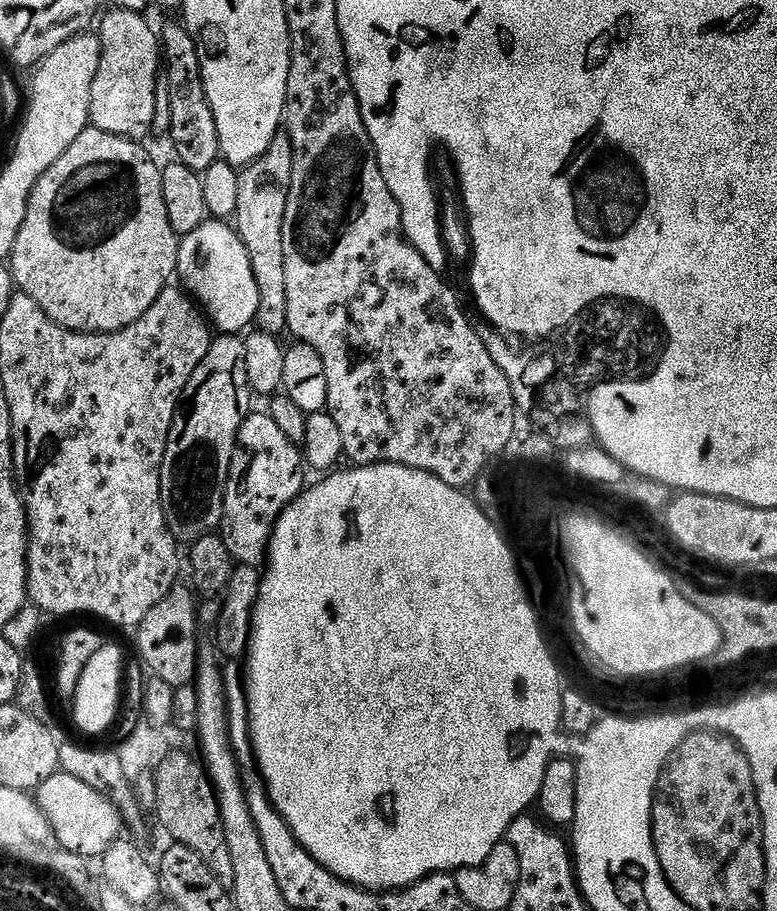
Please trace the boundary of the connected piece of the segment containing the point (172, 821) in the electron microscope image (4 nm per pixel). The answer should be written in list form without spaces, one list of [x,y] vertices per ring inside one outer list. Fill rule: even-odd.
[[[187,751],[173,752],[156,768],[157,804],[154,813],[155,819],[160,819],[160,824],[169,832],[171,839],[177,844],[189,847],[213,871],[214,877],[227,890],[235,886],[233,861],[230,859],[229,847],[226,844],[226,835],[223,829],[222,817],[219,814],[219,806],[216,801],[216,792],[204,770],[204,765],[199,759],[187,756]]]

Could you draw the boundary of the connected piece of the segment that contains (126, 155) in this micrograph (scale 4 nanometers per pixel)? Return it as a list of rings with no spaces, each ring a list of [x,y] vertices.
[[[86,127],[78,135],[74,144],[44,174],[34,186],[28,200],[25,221],[18,230],[17,241],[10,257],[10,271],[15,287],[25,292],[58,326],[71,332],[117,332],[142,318],[150,306],[162,294],[165,288],[173,283],[177,275],[176,263],[180,257],[181,237],[170,226],[170,214],[166,214],[166,198],[162,198],[162,168],[148,157],[143,143],[127,140],[124,136],[106,134],[106,130]]]

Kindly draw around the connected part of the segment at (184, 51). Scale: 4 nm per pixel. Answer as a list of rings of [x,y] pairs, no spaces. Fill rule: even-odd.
[[[183,23],[168,24],[158,32],[162,49],[162,76],[169,82],[171,119],[167,135],[172,137],[175,159],[190,166],[190,170],[203,174],[214,161],[221,159],[218,142],[218,122],[214,122],[214,110],[206,98],[206,86],[202,82],[202,66],[198,62],[198,50],[194,38]]]

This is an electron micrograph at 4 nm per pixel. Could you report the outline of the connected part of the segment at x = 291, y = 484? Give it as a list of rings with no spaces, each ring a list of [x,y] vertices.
[[[249,414],[240,428],[224,487],[224,517],[218,533],[236,564],[260,568],[268,559],[272,531],[280,515],[293,504],[306,483],[301,449],[267,414]]]

